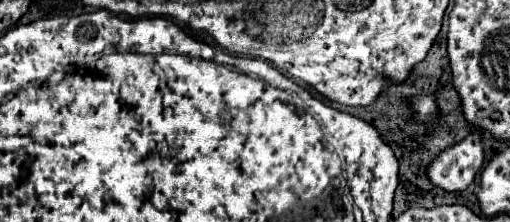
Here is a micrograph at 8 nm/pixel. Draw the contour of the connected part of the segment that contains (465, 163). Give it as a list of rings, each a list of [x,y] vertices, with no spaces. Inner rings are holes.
[[[464,140],[458,146],[446,148],[430,166],[428,178],[434,186],[448,192],[468,188],[482,168],[484,152],[478,150],[478,140]]]

